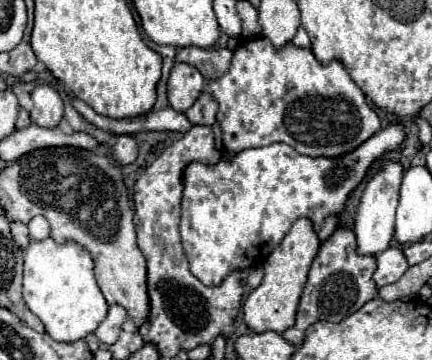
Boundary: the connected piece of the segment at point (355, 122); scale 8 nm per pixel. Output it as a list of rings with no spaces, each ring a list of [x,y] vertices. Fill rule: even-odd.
[[[266,38],[244,40],[234,50],[230,70],[222,74],[218,80],[212,80],[208,84],[208,92],[220,106],[218,122],[224,134],[222,142],[226,148],[224,150],[226,156],[234,156],[244,148],[260,148],[274,142],[284,142],[292,146],[296,152],[312,158],[316,156],[334,158],[352,152],[380,130],[378,114],[368,106],[366,96],[354,84],[342,62],[332,60],[330,64],[322,66],[314,58],[310,48],[298,48],[292,42],[288,42],[282,48],[274,48],[274,44],[270,44],[270,40]]]

